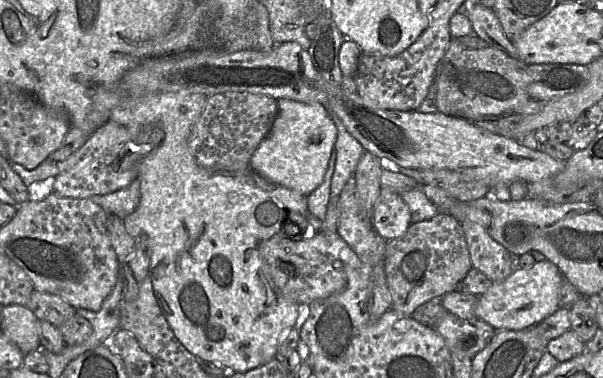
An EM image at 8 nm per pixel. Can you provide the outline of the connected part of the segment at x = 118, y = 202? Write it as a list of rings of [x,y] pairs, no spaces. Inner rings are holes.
[[[135,179],[129,186],[105,195],[90,197],[108,214],[114,214],[122,219],[131,214],[140,201],[140,181]]]

